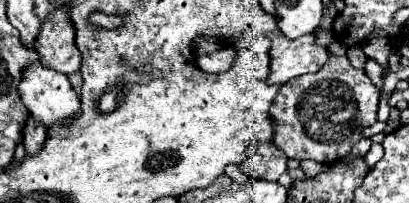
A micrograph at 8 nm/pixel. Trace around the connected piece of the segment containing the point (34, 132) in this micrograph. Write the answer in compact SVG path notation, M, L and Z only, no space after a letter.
M28 118L26 128L24 128L24 148L26 148L26 154L28 156L38 154L42 150L44 142L46 142L44 126L40 126L34 118Z

